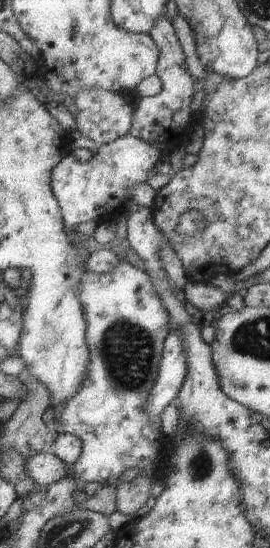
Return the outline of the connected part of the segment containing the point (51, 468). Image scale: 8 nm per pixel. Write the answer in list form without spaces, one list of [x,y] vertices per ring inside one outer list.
[[[40,449],[36,456],[30,456],[28,474],[38,485],[48,485],[66,478],[71,472],[71,467],[66,465],[58,456],[50,450]]]

